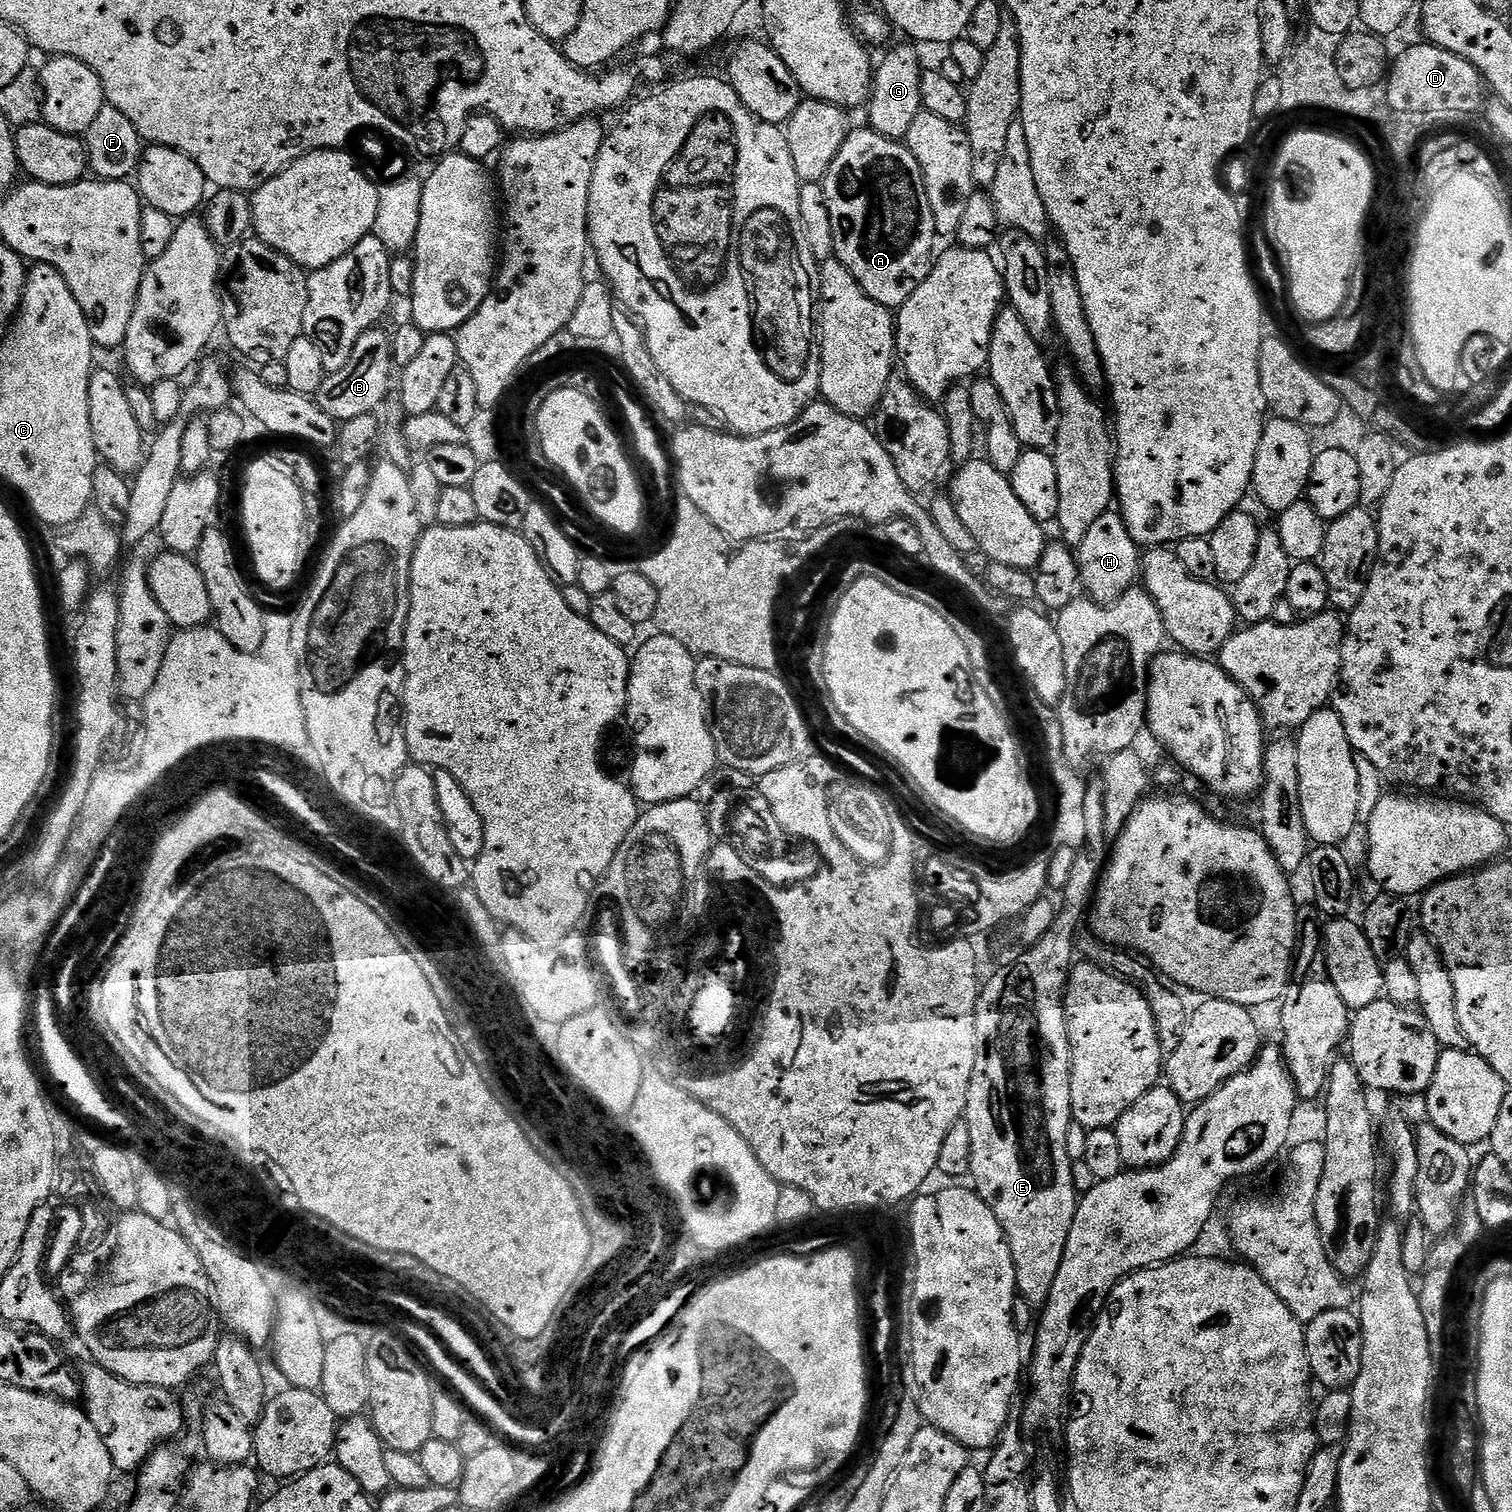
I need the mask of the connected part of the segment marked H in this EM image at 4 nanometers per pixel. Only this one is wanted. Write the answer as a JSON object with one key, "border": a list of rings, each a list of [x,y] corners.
{"border":[[[1116,510],[1102,514],[1076,549],[1081,585],[1085,593],[1098,604],[1113,604],[1135,585],[1142,566],[1139,545],[1130,536],[1123,515]]]}

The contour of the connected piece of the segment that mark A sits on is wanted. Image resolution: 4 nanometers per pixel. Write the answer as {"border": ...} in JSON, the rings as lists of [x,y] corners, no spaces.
{"border":[[[867,126],[853,127],[848,133],[846,142],[842,142],[842,150],[838,150],[838,154],[834,154],[834,162],[830,162],[830,170],[824,176],[822,183],[826,190],[826,206],[830,209],[830,226],[834,226],[835,259],[840,260],[842,266],[846,266],[846,270],[850,270],[850,274],[854,274],[858,286],[862,286],[862,290],[866,290],[866,294],[870,298],[874,298],[874,302],[898,310],[904,305],[906,298],[910,298],[910,294],[914,294],[914,290],[918,290],[918,286],[922,286],[922,282],[926,282],[934,263],[934,253],[937,251],[936,243],[938,243],[934,214],[930,210],[930,198],[926,194],[922,170],[918,166],[914,154],[908,149],[907,143],[882,138],[882,134],[878,134],[873,128]]]}

